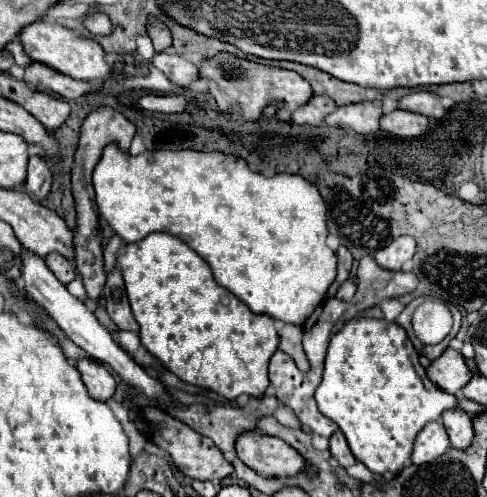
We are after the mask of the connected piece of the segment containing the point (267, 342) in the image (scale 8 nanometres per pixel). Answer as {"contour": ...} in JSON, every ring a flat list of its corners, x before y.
{"contour":[[151,233,137,243,125,245,125,249,117,253,117,267,123,273,127,297,141,327,139,337,143,347,147,347,147,351,171,373,185,383,207,387,227,399,237,399,243,393,251,397,265,393,269,387,267,365,279,349,279,333,273,325,275,321,267,315,253,313,241,299,217,285,209,265,189,245,169,233]]}

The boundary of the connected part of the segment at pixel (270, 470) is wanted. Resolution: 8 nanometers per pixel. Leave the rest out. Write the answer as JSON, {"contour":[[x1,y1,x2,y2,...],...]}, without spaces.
{"contour":[[255,431,237,439,237,457,263,477,293,477,297,473,315,475,317,469,309,465,297,449,279,437,259,435]]}

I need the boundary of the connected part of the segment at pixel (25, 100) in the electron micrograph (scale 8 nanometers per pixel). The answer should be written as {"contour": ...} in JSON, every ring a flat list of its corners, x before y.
{"contour":[[9,73,1,75,1,95,25,107,33,117,37,117,47,131,61,127,69,117,69,105,53,95,29,87,25,81,15,81]]}

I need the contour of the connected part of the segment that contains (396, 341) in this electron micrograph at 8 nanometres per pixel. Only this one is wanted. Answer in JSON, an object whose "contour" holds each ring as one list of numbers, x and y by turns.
{"contour":[[353,319,329,343,323,381,315,391,317,407,325,417,339,425,355,459,373,473,397,475,397,471,401,471,401,467,411,459,417,433,429,421,437,421,443,411,459,407,459,399,455,395,441,391,425,379,421,373,423,367,417,365,417,359,419,355,405,329,383,319]]}

